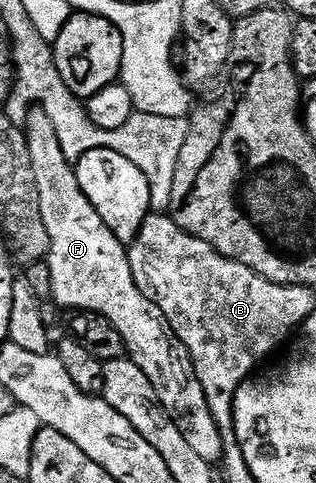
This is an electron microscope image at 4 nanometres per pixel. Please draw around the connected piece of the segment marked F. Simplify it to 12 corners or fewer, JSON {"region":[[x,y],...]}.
{"region":[[52,119],[24,130],[50,291],[108,317],[204,461],[222,458],[190,350],[136,285]]}

